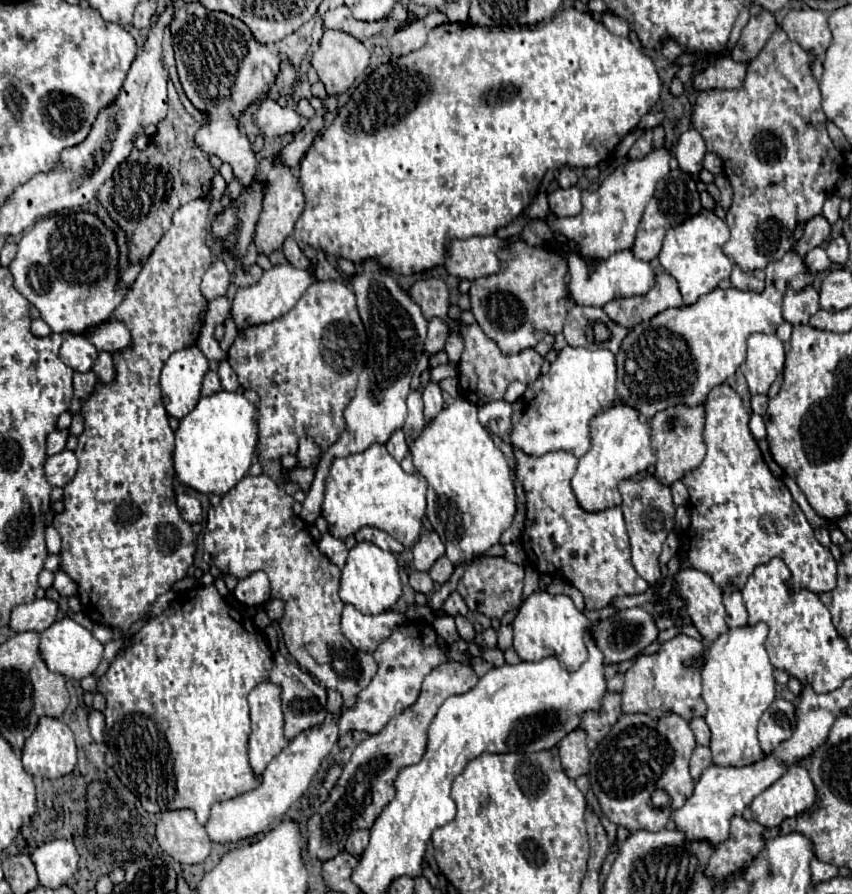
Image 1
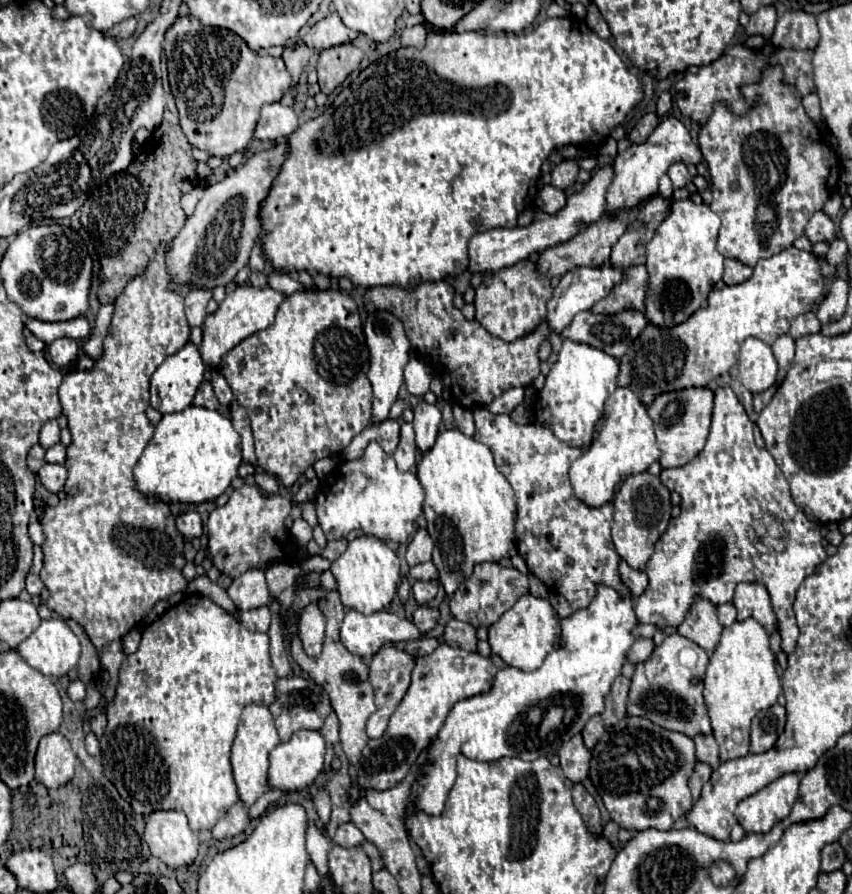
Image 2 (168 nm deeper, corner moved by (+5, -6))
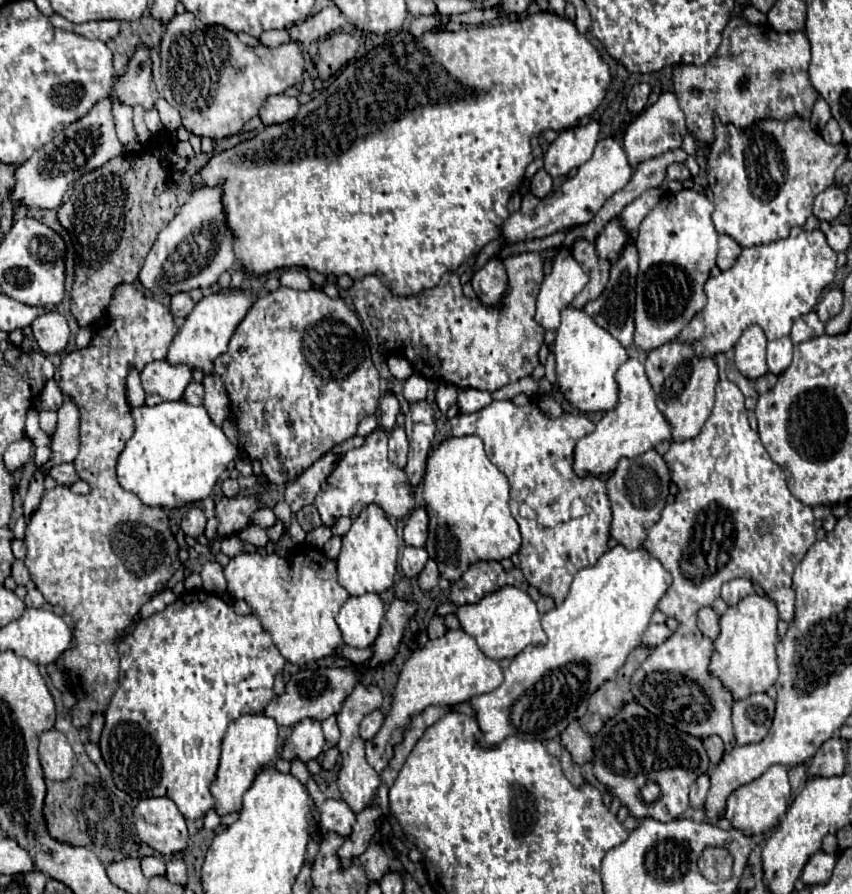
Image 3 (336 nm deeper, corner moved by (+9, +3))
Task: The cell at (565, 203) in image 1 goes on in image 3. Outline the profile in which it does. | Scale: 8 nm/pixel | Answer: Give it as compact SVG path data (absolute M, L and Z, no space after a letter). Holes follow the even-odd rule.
M540 169L540 171L534 175L534 179L530 181L530 191L532 191L536 197L546 197L546 195L550 193L550 189L552 189L552 177L550 177L544 169Z

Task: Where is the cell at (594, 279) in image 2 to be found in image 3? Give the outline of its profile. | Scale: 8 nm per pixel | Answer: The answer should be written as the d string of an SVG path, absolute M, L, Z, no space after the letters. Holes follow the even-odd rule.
M560 249L552 271L542 281L534 319L544 329L558 329L562 309L572 305L574 297L586 287L588 281L590 277L584 273L572 253L568 249Z

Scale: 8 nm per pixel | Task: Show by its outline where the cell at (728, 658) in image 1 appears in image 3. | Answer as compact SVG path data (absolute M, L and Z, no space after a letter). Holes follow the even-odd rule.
M760 595L744 597L738 605L728 607L726 613L720 617L720 635L714 641L714 653L708 671L712 677L720 679L720 683L732 693L734 701L746 699L754 693L766 693L766 689L776 683L776 625L776 605L768 597Z

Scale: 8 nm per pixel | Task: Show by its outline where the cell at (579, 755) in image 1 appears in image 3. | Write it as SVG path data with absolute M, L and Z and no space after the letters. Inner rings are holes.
M570 723L560 739L562 747L572 755L572 761L576 765L584 765L592 759L592 741L590 737L580 729L578 723Z

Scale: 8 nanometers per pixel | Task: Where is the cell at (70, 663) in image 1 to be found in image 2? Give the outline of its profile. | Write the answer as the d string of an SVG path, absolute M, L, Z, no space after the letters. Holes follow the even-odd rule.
M62 618L42 620L16 650L32 668L52 678L68 674L80 658L80 642Z

